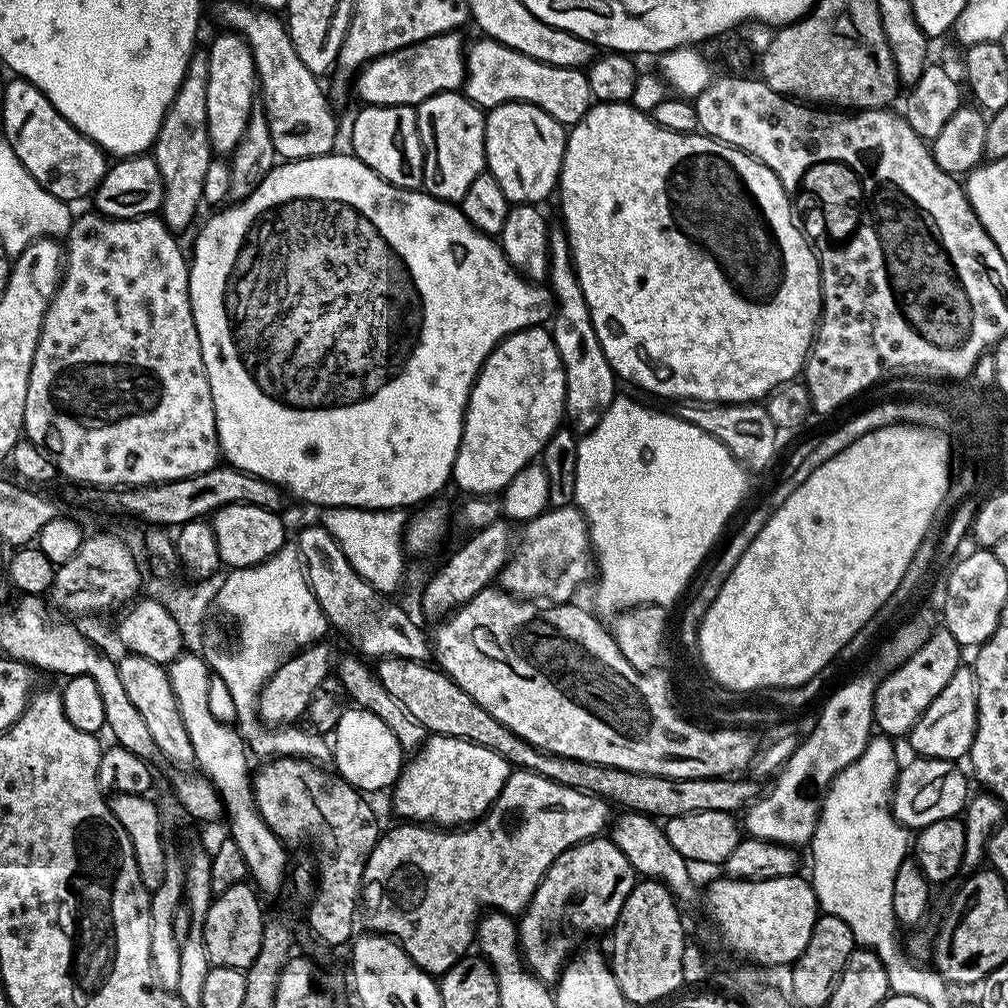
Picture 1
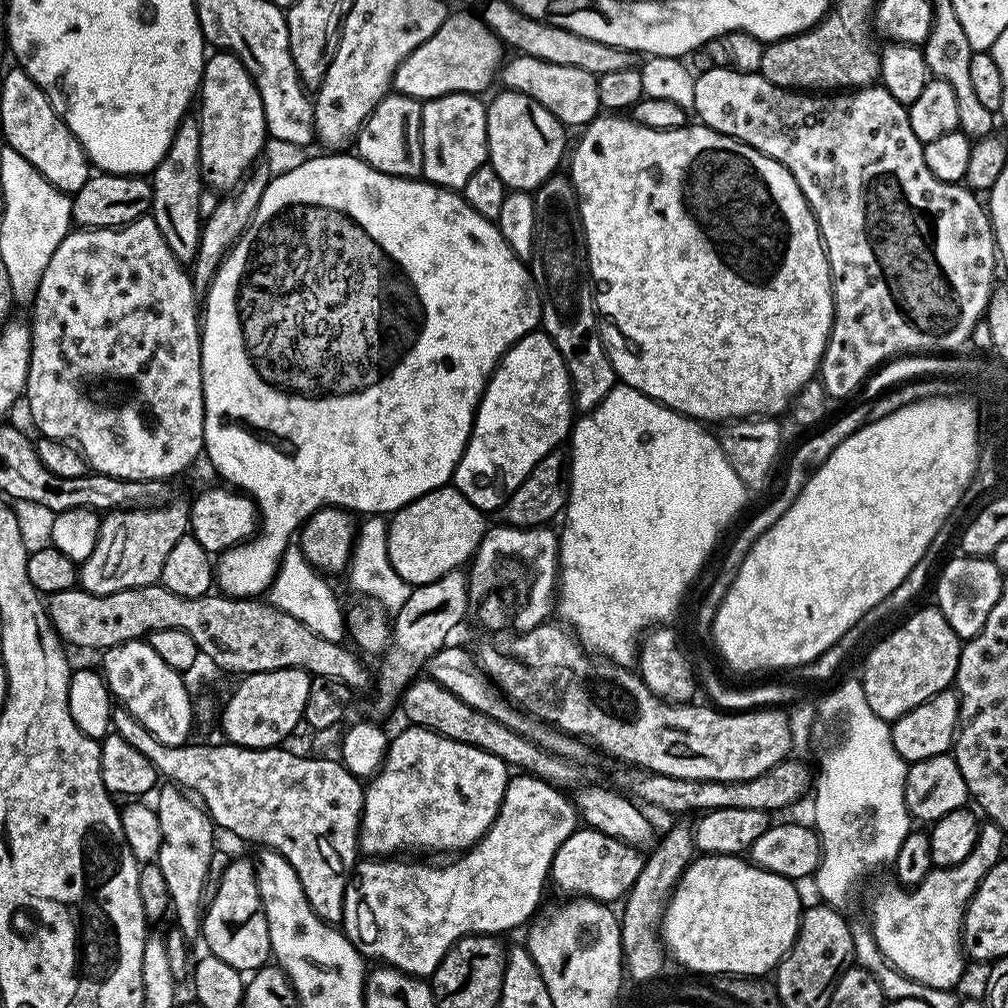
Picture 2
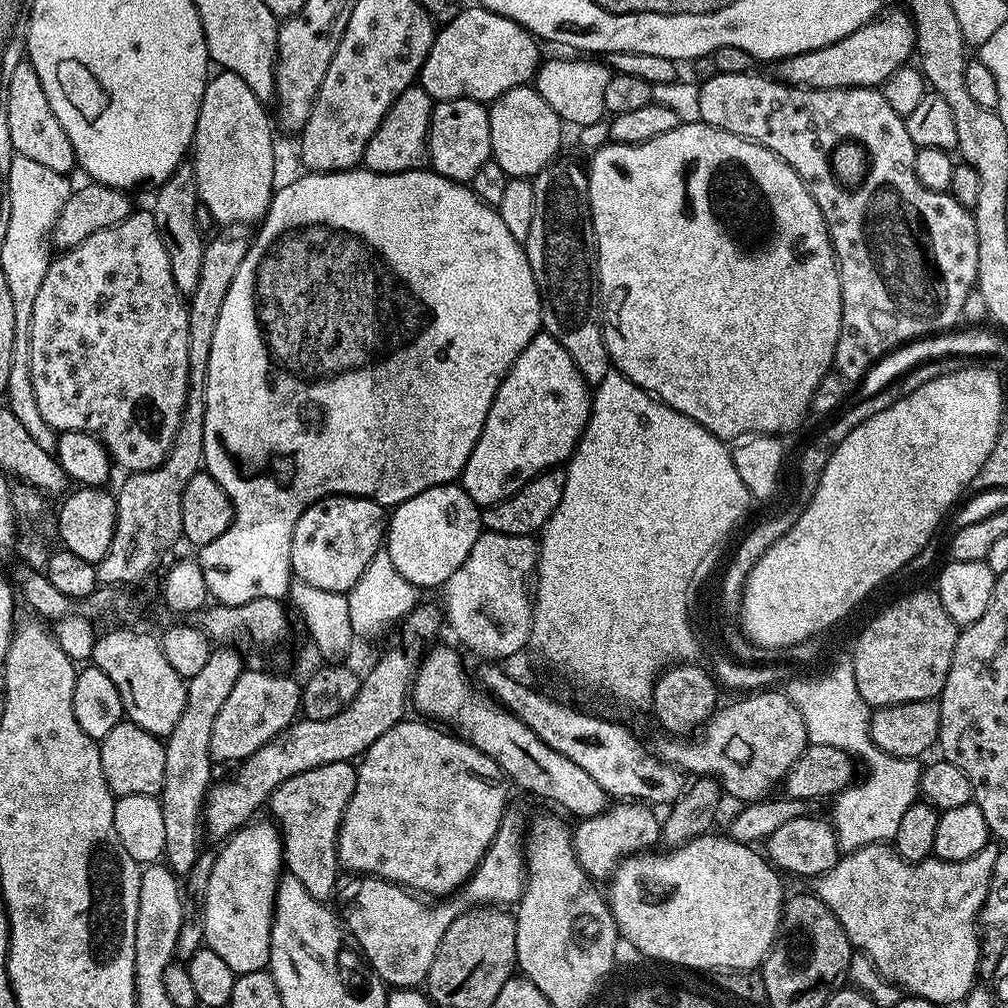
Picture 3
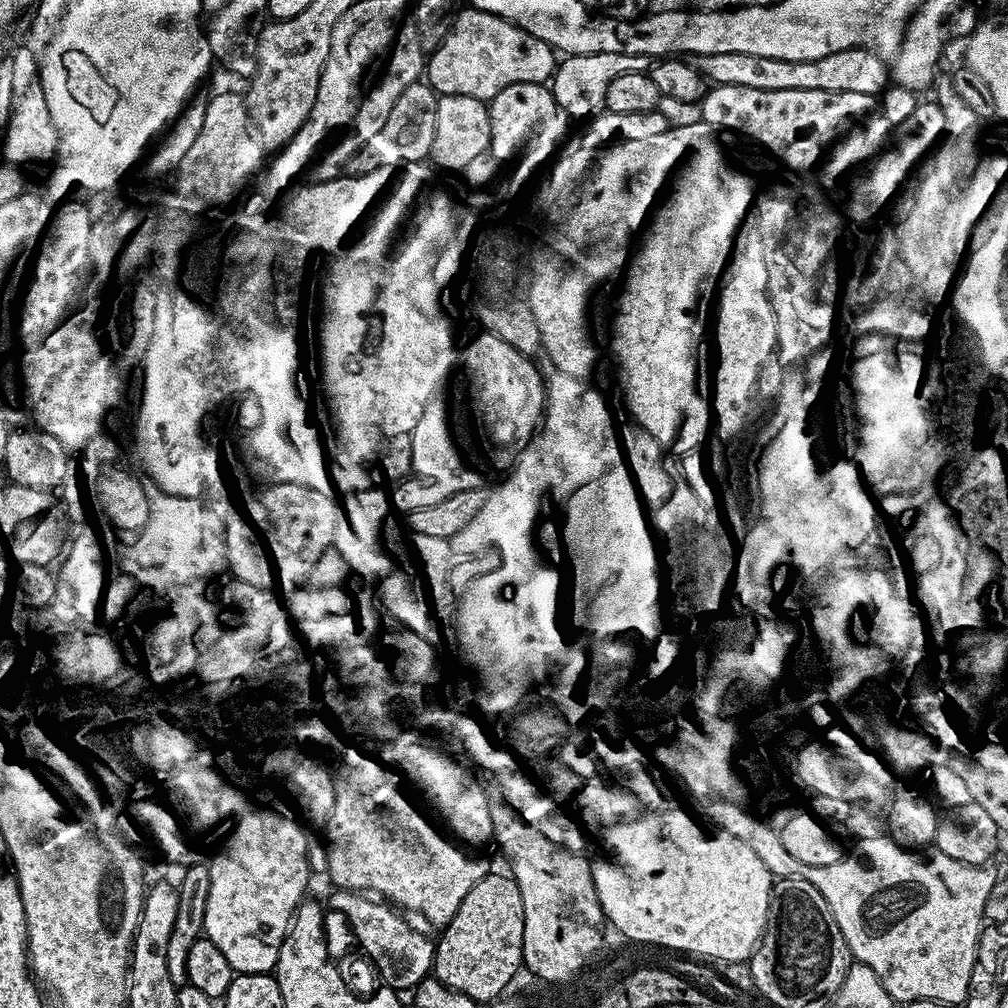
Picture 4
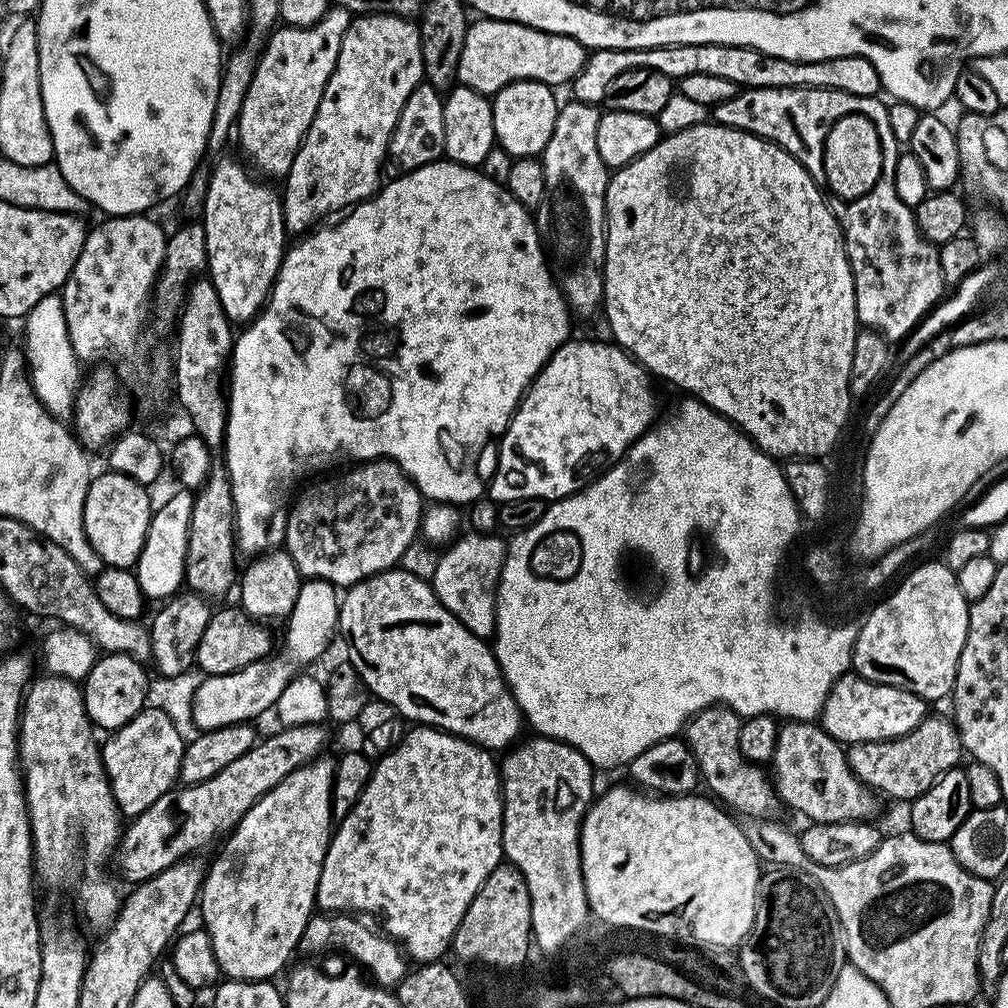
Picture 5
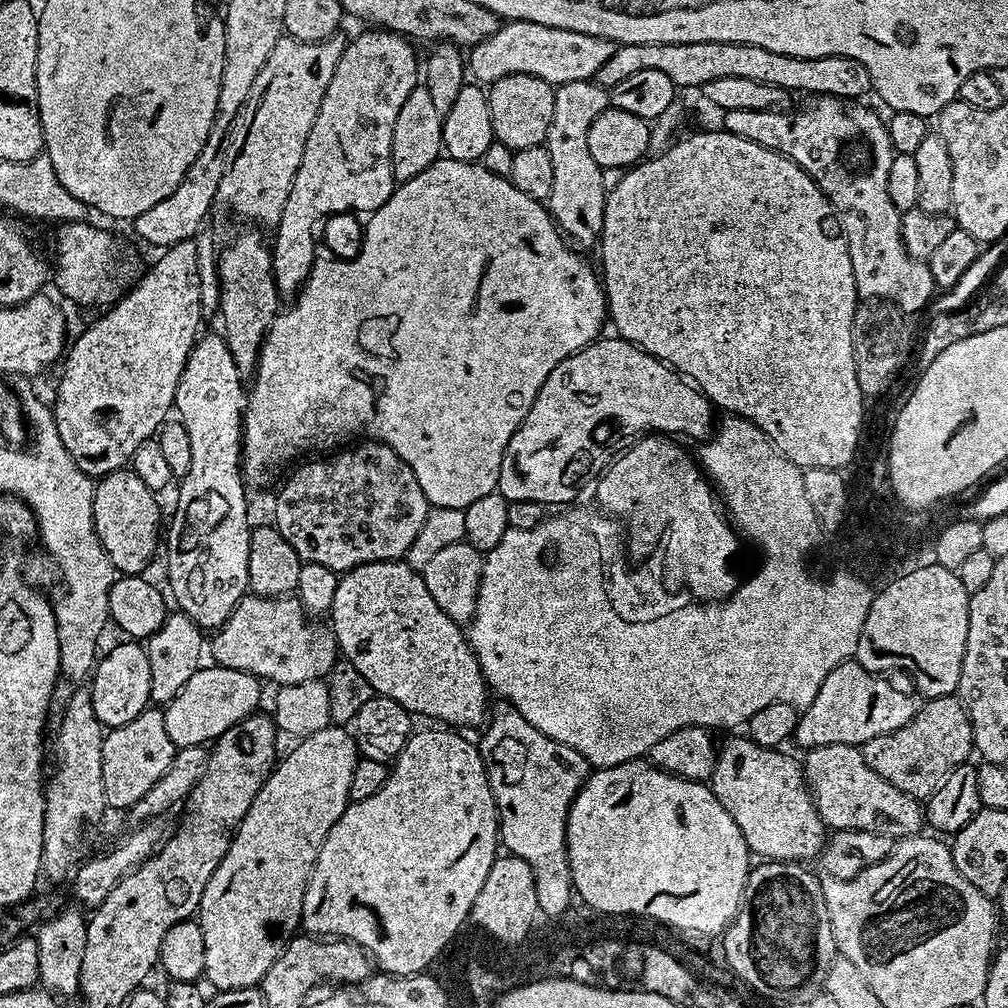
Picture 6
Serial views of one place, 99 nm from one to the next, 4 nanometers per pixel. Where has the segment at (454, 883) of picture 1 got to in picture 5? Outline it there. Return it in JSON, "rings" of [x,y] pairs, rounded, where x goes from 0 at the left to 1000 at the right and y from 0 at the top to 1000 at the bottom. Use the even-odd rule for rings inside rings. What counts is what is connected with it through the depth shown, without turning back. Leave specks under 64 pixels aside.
{"rings":[[[314,904],[304,915],[304,923],[300,923],[297,943],[301,944],[342,944],[349,952],[354,952],[376,979],[382,982],[392,981],[399,974],[403,963],[402,945],[398,938],[380,924],[368,925],[356,908],[344,905]]]}

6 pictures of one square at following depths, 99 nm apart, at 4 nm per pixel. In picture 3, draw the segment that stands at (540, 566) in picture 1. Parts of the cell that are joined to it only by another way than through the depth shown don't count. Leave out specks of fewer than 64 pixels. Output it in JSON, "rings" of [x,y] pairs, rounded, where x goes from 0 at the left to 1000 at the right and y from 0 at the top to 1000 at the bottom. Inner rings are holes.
{"rings":[[[480,526],[470,538],[469,545],[458,562],[446,570],[439,580],[440,599],[438,607],[442,619],[452,626],[452,631],[468,647],[480,651],[484,657],[500,657],[503,651],[512,651],[525,642],[528,633],[528,601],[530,598],[526,580],[534,563],[534,540],[527,531],[507,532]]]}

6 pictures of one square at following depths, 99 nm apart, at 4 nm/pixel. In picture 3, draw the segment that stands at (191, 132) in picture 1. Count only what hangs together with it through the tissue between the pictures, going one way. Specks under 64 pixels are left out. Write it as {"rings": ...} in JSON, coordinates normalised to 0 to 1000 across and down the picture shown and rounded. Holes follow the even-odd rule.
{"rings":[[[187,161],[178,163],[173,173],[164,177],[154,190],[155,199],[149,203],[149,209],[157,224],[161,244],[165,244],[165,252],[169,252],[169,272],[173,272],[173,284],[177,284],[180,294],[186,296],[190,293],[192,284],[196,284],[196,272],[200,269],[200,252],[204,241],[193,218],[196,201],[193,167]]]}

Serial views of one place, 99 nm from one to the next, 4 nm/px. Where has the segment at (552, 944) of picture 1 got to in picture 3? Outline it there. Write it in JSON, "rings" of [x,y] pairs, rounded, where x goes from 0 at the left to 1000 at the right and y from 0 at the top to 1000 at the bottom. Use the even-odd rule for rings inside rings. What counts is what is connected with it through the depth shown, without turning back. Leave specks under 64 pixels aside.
{"rings":[[[611,796],[597,808],[575,813],[572,816],[573,819],[570,818],[567,827],[567,838],[571,844],[573,855],[579,860],[581,867],[592,875],[602,874],[618,853],[622,853],[624,849],[650,842],[656,836],[657,813],[655,810],[651,811],[646,805],[650,806],[639,796]]]}

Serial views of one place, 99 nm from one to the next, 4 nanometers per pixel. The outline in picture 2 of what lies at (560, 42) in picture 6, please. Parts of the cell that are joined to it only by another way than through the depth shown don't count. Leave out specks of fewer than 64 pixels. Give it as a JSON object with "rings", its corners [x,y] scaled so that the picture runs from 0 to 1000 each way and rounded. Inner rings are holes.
{"rings":[[[449,11],[435,26],[435,30],[419,46],[412,48],[409,53],[399,61],[395,69],[389,78],[389,87],[396,94],[406,95],[418,101],[430,99],[442,93],[451,91],[467,91],[469,93],[480,93],[480,90],[489,82],[493,82],[494,76],[498,70],[498,64],[501,63],[502,45],[484,28],[479,15],[468,12]]]}

